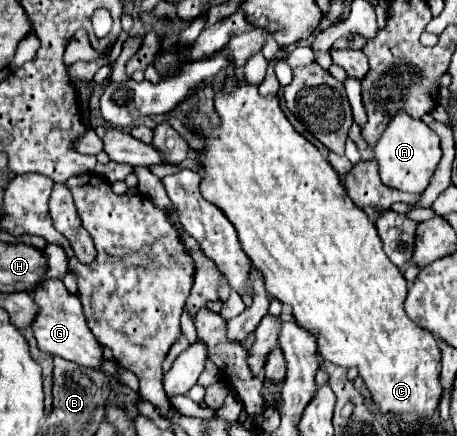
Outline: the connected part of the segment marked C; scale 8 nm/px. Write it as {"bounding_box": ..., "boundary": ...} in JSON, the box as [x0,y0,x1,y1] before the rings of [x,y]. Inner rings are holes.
{"bounding_box":[187,64,441,420],"boundary":[[[229,64],[227,68],[223,68],[215,78],[209,78],[205,80],[203,84],[199,84],[197,88],[193,88],[187,98],[191,98],[197,90],[203,90],[211,86],[215,90],[215,96],[213,96],[213,104],[215,104],[215,112],[219,114],[221,122],[219,124],[213,124],[209,122],[209,118],[205,114],[199,114],[197,110],[191,110],[187,114],[187,126],[201,138],[201,146],[197,150],[197,160],[201,164],[201,184],[199,184],[199,190],[201,190],[201,196],[215,204],[225,216],[227,220],[235,226],[237,230],[237,236],[239,236],[239,244],[243,248],[243,252],[249,256],[251,264],[263,274],[263,280],[265,280],[265,288],[267,292],[277,298],[281,304],[291,304],[293,308],[293,318],[295,322],[305,328],[307,332],[311,332],[315,338],[317,338],[317,352],[329,360],[329,362],[335,362],[339,366],[357,366],[359,368],[359,374],[361,378],[365,380],[375,404],[379,406],[379,410],[385,414],[385,412],[391,412],[391,414],[397,414],[401,416],[401,420],[419,420],[421,416],[431,416],[431,412],[435,412],[439,408],[439,398],[441,398],[441,384],[439,384],[439,364],[441,364],[441,352],[439,352],[439,346],[437,346],[437,340],[435,336],[431,336],[431,332],[419,328],[403,310],[403,302],[407,298],[407,282],[403,278],[403,274],[399,272],[399,268],[395,264],[391,264],[391,260],[385,256],[383,252],[383,244],[379,240],[379,234],[377,234],[377,228],[375,224],[367,218],[367,214],[357,206],[353,204],[353,200],[345,194],[345,188],[341,186],[341,180],[337,176],[337,172],[331,168],[331,164],[323,158],[323,154],[307,140],[303,138],[293,126],[291,122],[287,120],[287,116],[283,114],[281,106],[279,106],[279,98],[275,94],[269,94],[269,96],[261,96],[257,92],[257,84],[247,84],[241,76],[237,76],[235,72],[235,66]],[[227,78],[235,78],[237,80],[237,90],[233,92],[223,92],[223,86],[225,86],[225,80]]]}

